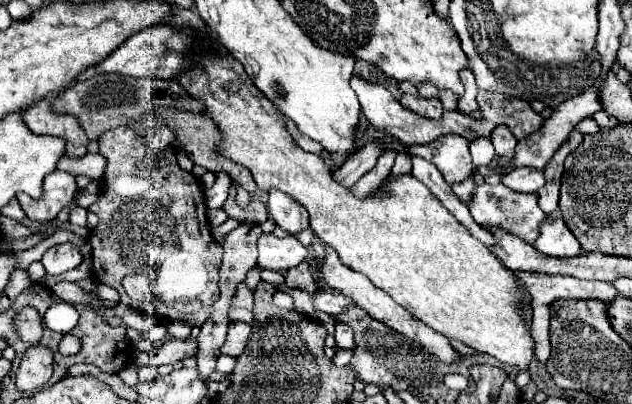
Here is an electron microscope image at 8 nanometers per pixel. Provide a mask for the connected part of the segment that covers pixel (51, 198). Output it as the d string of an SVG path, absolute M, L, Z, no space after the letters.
M53 171L45 177L45 189L41 199L33 199L25 193L19 193L17 199L31 221L49 223L57 217L57 213L67 207L77 193L77 183L71 173Z

